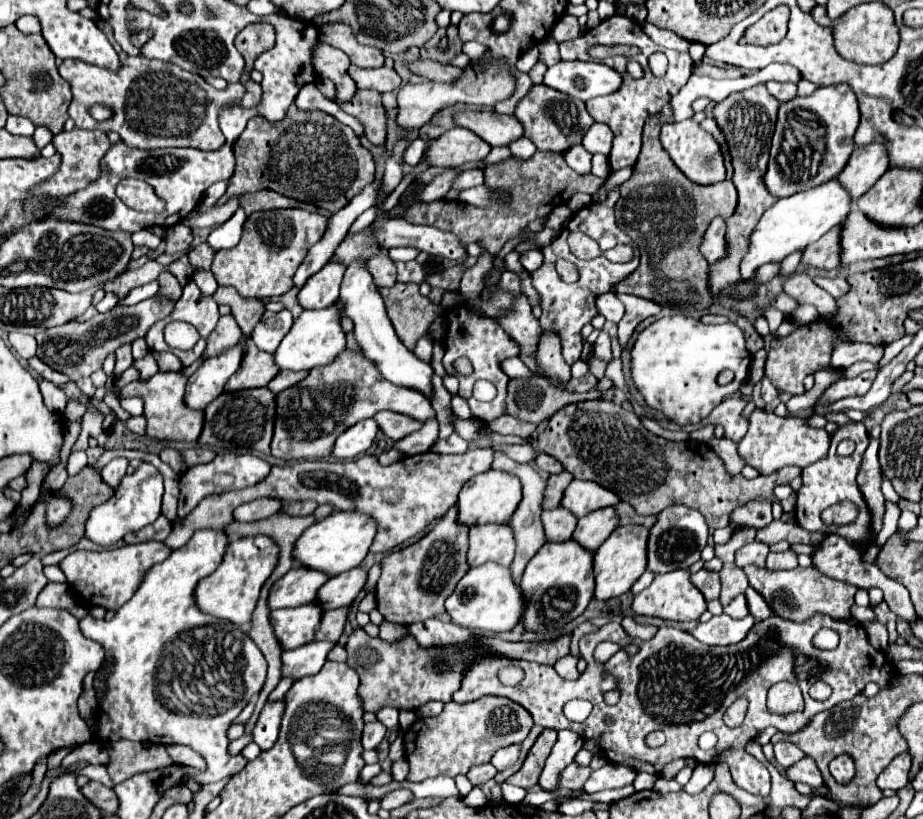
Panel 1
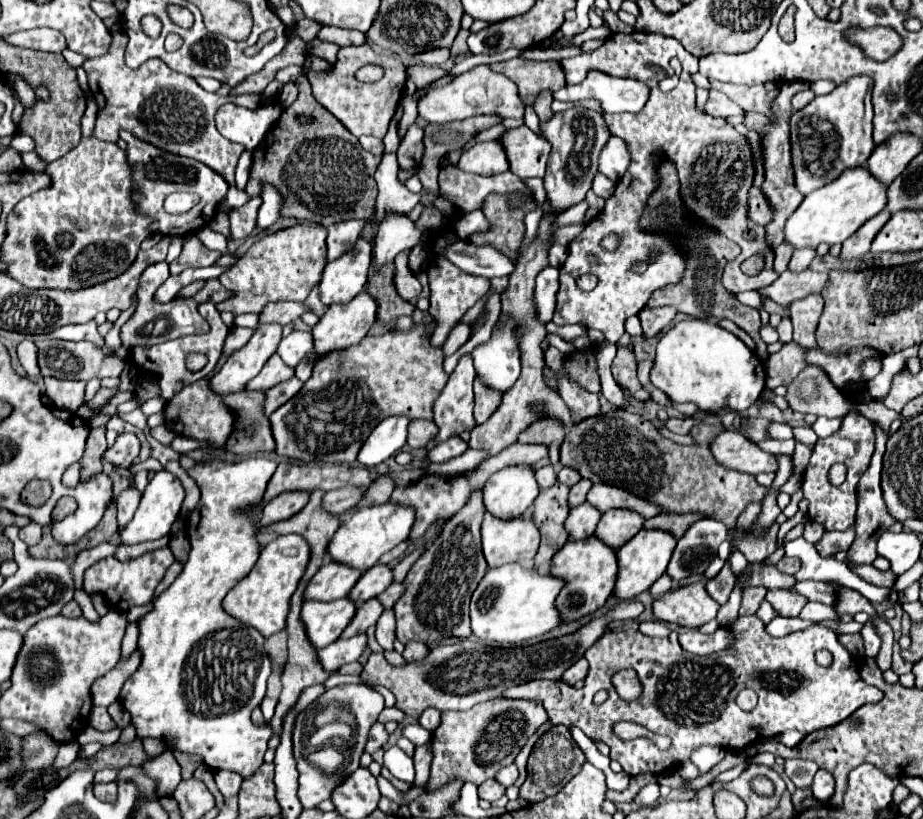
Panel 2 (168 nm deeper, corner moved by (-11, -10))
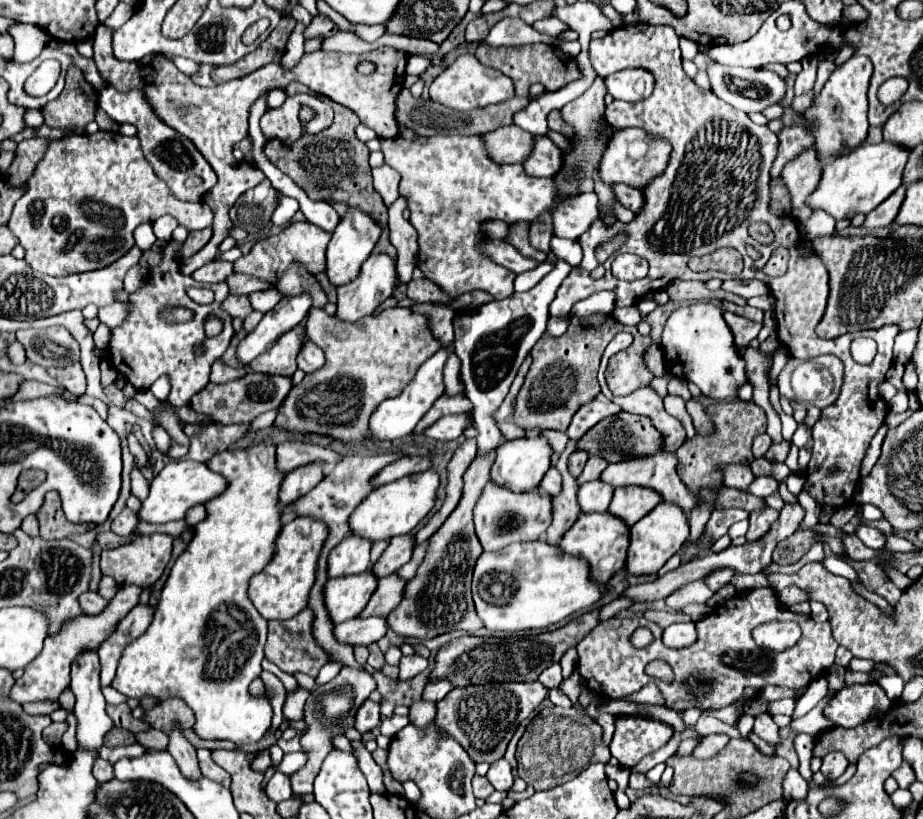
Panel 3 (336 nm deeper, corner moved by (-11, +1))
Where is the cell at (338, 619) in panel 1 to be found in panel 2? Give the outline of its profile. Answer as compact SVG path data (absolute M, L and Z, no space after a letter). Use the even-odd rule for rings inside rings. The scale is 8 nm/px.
M372 598L368 602L360 604L356 616L352 618L350 626L344 630L342 638L352 638L356 634L364 634L370 626L374 626L378 622L378 618L380 618L382 612L384 612L384 606L378 602L378 598Z

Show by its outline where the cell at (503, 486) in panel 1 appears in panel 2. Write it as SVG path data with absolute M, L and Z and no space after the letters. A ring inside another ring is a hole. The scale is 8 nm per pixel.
M516 464L494 472L484 486L486 510L504 520L526 514L540 488L530 464Z

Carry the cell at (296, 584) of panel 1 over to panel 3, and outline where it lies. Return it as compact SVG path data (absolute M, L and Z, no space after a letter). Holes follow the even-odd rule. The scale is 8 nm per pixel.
M348 535L336 545L328 557L328 577L348 577L364 573L370 567L370 541L364 537Z

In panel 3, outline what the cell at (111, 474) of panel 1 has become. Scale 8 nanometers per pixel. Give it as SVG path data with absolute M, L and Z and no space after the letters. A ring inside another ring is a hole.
M124 507L124 511L112 521L112 531L114 531L116 535L122 535L122 537L124 537L124 535L130 535L136 525L138 525L136 513L134 513L132 509Z

